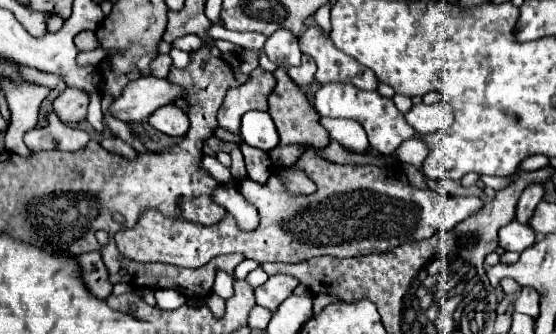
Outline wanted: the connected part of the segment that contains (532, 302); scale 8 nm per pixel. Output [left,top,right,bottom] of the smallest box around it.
[514,286,540,318]

